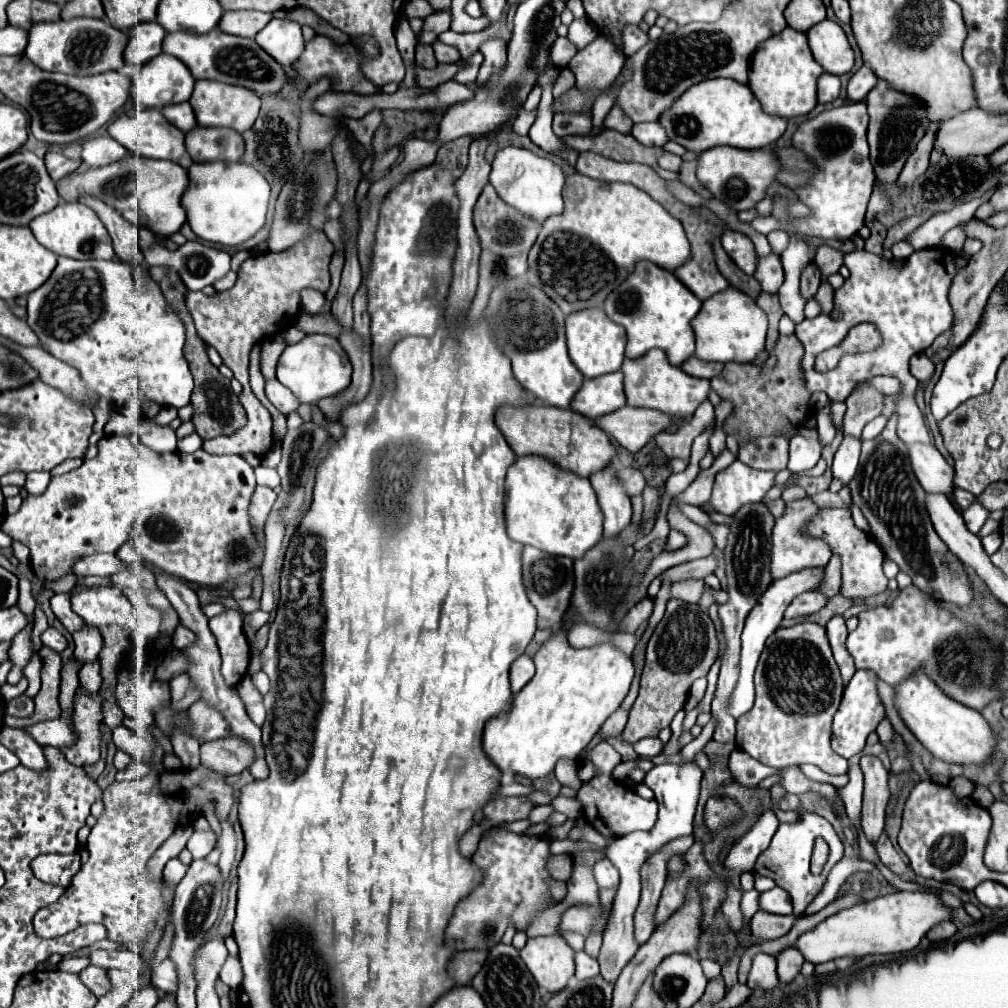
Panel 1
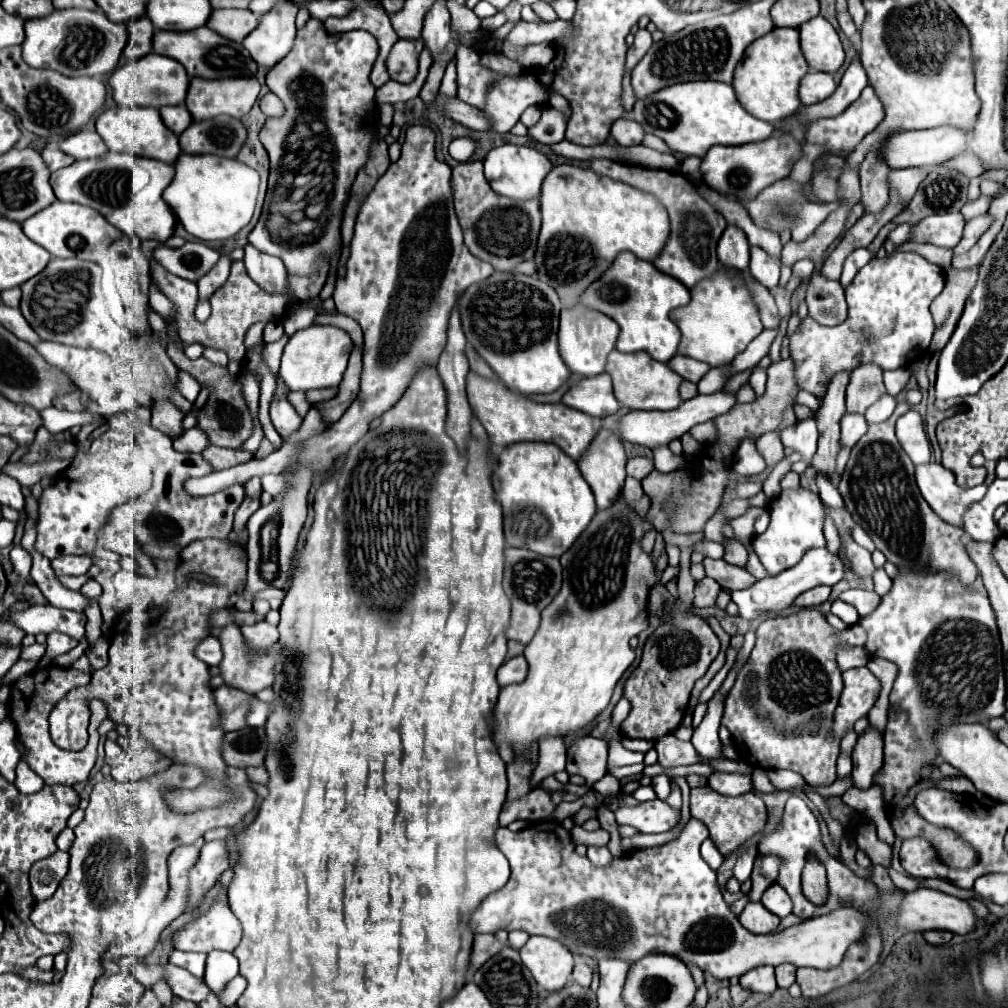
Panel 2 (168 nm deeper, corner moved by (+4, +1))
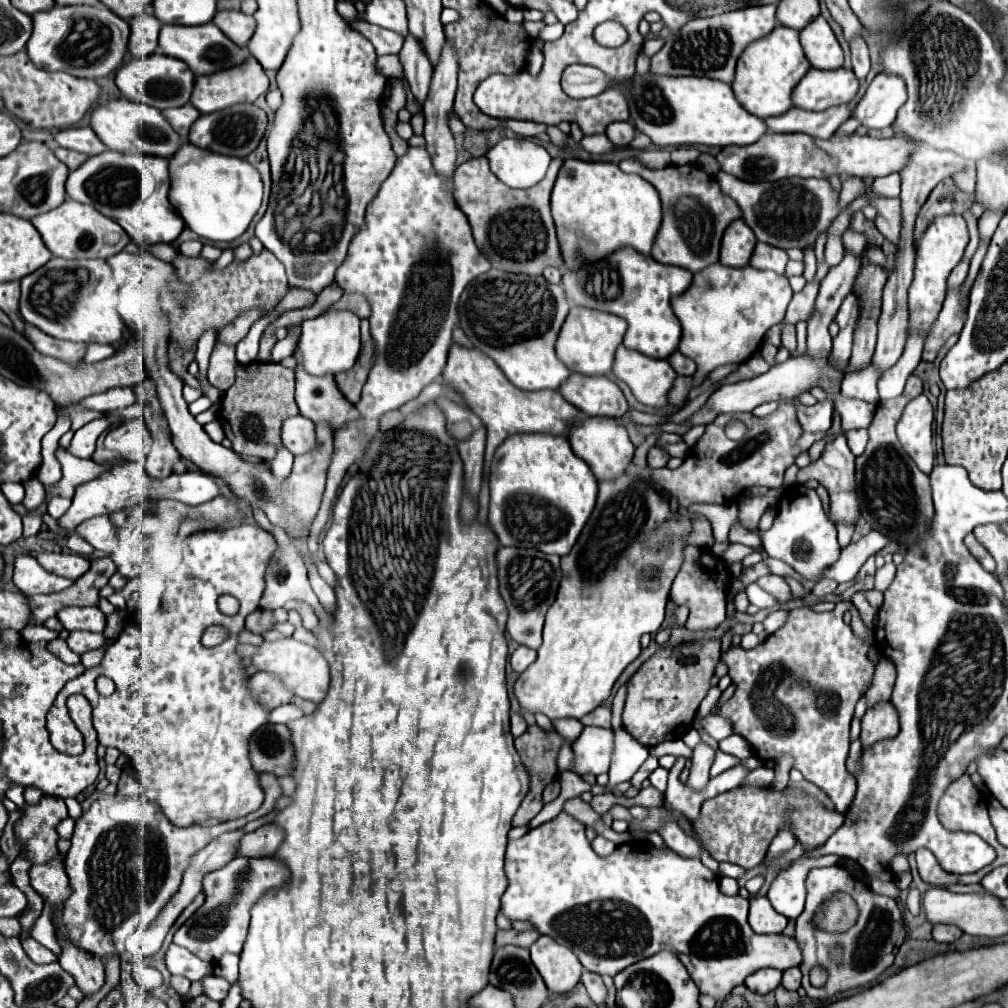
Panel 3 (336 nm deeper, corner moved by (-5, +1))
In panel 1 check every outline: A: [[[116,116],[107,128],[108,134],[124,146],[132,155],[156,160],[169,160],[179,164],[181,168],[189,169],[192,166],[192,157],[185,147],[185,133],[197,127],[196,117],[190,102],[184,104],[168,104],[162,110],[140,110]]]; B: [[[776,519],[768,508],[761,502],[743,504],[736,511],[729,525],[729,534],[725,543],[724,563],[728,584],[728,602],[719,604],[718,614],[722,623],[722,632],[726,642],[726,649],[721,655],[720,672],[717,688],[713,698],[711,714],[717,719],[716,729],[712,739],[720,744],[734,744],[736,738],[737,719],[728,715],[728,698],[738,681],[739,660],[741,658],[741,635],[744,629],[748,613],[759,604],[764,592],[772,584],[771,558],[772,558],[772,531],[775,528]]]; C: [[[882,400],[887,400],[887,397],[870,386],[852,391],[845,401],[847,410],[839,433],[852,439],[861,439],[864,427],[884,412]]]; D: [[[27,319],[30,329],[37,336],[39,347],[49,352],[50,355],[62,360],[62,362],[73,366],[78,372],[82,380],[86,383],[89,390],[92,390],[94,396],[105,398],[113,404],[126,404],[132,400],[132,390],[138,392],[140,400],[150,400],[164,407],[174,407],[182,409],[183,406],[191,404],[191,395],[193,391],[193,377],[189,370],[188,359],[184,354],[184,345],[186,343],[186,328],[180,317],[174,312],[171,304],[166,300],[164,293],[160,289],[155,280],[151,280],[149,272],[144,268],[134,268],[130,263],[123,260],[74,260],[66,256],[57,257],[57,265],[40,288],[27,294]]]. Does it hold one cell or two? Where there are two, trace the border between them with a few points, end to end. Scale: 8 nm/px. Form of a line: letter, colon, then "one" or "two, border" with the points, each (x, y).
A: two, border (160, 110), (169, 121), (185, 132)
B: one
C: one
D: one

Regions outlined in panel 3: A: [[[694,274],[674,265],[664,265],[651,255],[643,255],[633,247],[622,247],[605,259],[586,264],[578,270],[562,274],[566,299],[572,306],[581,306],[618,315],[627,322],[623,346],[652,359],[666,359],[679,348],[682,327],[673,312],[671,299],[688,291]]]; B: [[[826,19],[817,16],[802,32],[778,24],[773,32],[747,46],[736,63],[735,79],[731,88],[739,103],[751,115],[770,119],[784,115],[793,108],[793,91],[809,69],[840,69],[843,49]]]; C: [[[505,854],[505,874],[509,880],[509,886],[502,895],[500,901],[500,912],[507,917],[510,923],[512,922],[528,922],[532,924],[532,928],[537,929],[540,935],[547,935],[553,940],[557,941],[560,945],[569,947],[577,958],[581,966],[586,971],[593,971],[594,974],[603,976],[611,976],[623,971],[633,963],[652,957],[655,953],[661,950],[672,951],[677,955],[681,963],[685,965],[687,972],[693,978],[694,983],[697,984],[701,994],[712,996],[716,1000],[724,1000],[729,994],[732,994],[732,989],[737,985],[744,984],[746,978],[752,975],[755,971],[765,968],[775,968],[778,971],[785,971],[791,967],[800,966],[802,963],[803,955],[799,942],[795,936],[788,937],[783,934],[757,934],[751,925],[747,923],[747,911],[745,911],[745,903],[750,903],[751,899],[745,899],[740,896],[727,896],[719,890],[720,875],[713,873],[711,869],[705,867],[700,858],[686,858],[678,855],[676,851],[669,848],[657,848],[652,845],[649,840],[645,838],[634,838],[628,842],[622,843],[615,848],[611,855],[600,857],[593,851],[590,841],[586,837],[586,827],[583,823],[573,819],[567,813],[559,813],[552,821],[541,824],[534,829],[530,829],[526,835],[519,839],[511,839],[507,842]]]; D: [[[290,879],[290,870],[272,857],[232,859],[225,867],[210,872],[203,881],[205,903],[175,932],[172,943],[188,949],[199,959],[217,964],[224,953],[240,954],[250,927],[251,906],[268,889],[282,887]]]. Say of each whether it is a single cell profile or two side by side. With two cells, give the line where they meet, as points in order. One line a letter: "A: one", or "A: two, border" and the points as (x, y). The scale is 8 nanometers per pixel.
A: one
B: two, border (800, 32), (799, 42), (802, 51), (807, 62), (812, 67)
C: one
D: one

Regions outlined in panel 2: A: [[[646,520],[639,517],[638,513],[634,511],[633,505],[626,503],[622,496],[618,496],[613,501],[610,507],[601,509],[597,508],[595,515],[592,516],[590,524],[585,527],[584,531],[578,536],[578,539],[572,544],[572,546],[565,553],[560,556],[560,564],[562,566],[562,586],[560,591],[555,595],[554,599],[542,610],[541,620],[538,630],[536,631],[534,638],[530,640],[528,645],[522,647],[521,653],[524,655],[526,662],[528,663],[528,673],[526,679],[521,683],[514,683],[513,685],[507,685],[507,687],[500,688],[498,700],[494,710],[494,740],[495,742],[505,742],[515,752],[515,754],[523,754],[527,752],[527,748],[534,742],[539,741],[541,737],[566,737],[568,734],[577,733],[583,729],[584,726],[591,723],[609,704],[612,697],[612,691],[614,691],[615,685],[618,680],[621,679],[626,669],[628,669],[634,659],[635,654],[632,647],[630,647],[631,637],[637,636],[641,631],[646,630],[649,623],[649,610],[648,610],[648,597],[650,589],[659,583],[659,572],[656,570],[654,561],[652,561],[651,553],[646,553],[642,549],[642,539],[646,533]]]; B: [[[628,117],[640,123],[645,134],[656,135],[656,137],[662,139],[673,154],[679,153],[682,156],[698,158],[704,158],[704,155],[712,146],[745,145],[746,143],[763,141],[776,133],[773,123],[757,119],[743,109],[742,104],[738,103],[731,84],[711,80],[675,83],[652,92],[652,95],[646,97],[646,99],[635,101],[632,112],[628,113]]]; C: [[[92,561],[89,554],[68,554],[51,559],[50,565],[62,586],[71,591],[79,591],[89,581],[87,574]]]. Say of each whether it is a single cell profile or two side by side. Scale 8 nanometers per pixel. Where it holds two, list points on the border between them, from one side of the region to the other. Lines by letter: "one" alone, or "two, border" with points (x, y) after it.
A: one
B: one
C: two, border (86, 574), (71, 575), (57, 576)

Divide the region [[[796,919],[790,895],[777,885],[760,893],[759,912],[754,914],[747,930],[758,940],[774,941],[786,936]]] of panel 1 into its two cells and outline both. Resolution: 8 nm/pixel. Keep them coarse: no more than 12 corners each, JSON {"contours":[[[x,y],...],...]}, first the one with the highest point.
{"contours":[[[778,885],[760,893],[759,910],[793,914],[791,897]],[[759,910],[747,930],[758,940],[786,936],[796,923],[794,914]]]}

